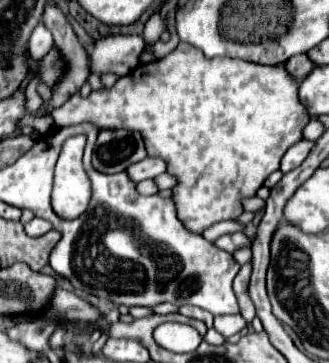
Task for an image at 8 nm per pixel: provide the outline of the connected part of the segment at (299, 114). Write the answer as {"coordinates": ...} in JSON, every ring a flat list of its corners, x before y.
{"coordinates":[[179,43,169,55,165,55,163,59,157,59,155,63,149,63,149,65,139,65,137,69,133,69,129,75,121,77,111,89,105,89,105,91,91,91,89,97,81,97,79,93,71,95,61,107,53,109,51,117,55,121,57,127,67,127,67,125,77,125,81,121,93,121,99,129,133,129,133,131,139,131,143,133,143,141,145,141,145,147,147,147,147,153,149,157,161,157,165,161,169,161,169,169,167,173,173,173,179,177,179,185,175,187,175,195,173,195,173,201,177,205,177,217,179,221,193,233,201,233,203,229,207,229,209,225,217,223,217,221,223,221,223,219,237,219,243,211,241,211,241,199,245,197,253,197,257,193,257,189,263,185,263,181,279,169,279,163,281,163,281,157,287,153,289,147,293,147,295,143,301,141,303,137,303,129,305,125,311,121,305,105,299,101,299,79,295,79,291,73,287,73,283,67,265,67,265,65,253,65,249,61,237,61,237,59,207,59,199,49,191,47,191,45,185,45,185,43]]}

